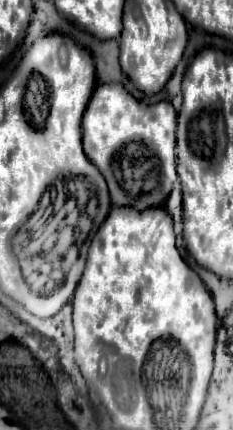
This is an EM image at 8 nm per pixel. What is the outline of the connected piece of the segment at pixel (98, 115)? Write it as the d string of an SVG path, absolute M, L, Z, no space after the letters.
M105 83L93 91L81 123L83 151L105 177L111 205L145 211L165 203L177 181L175 127L177 113L169 101L143 105L121 83Z

